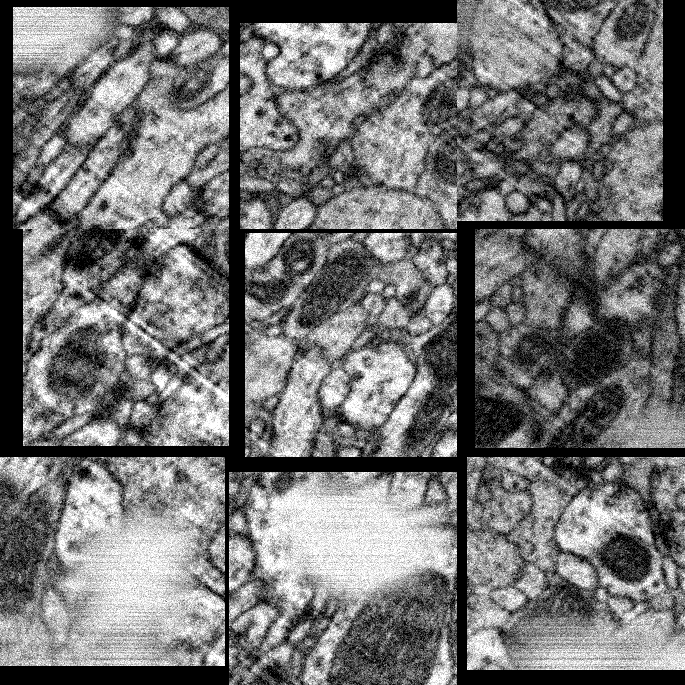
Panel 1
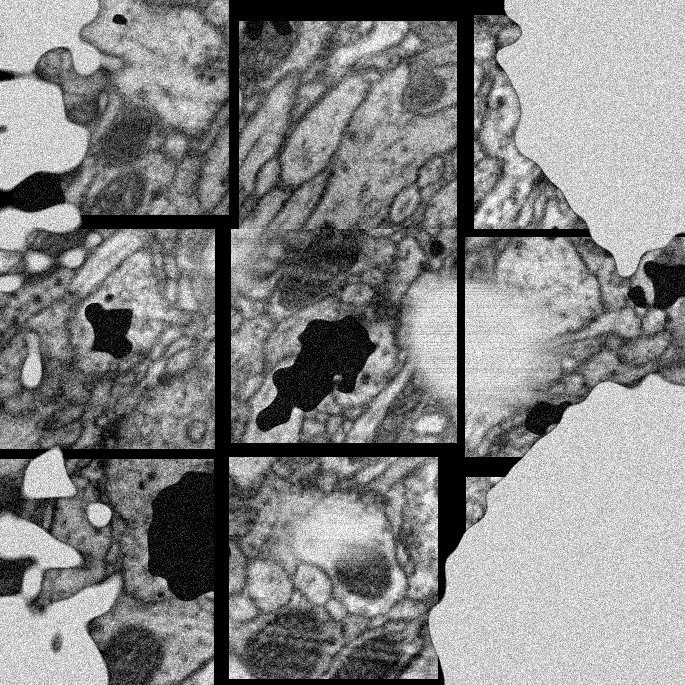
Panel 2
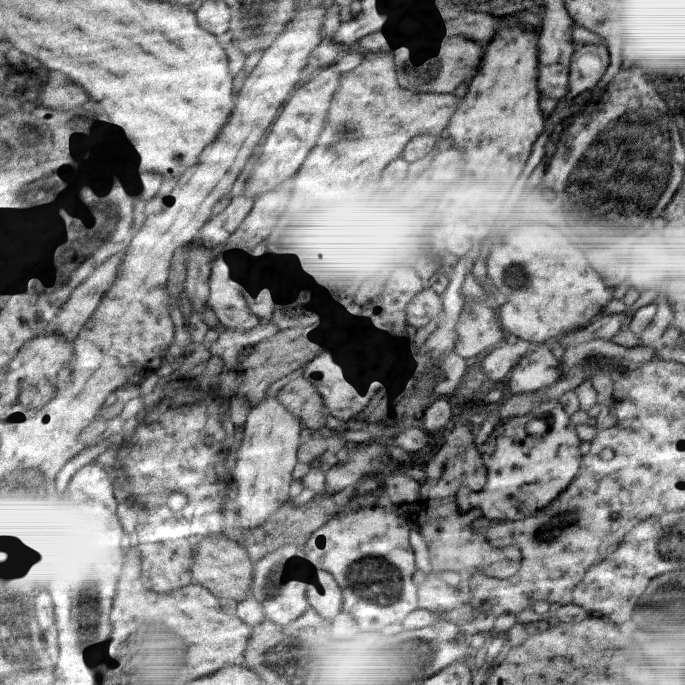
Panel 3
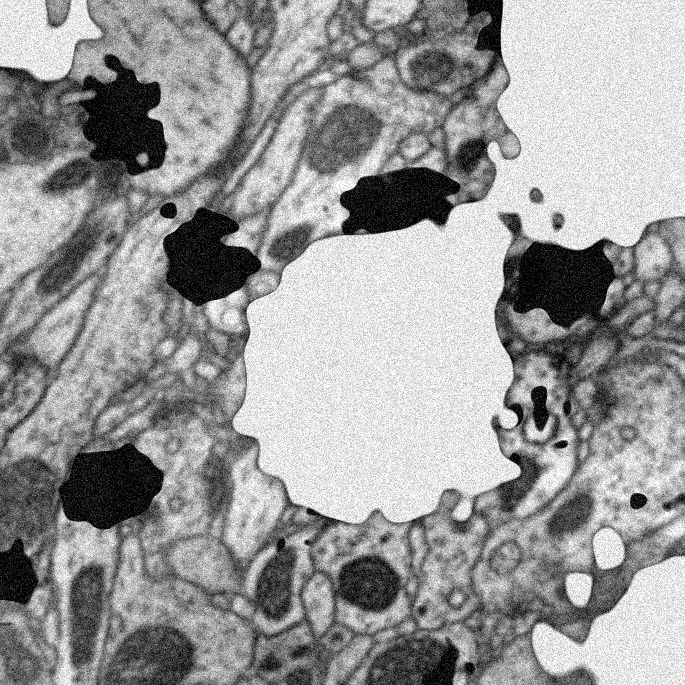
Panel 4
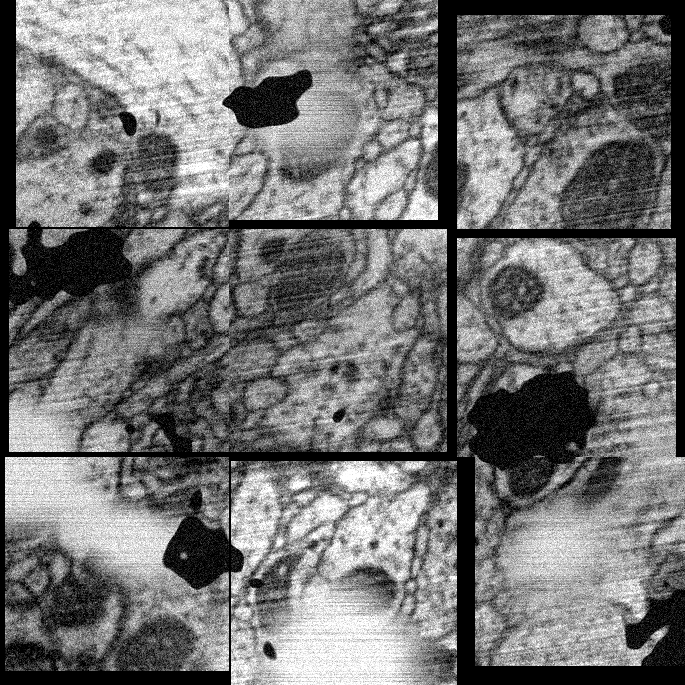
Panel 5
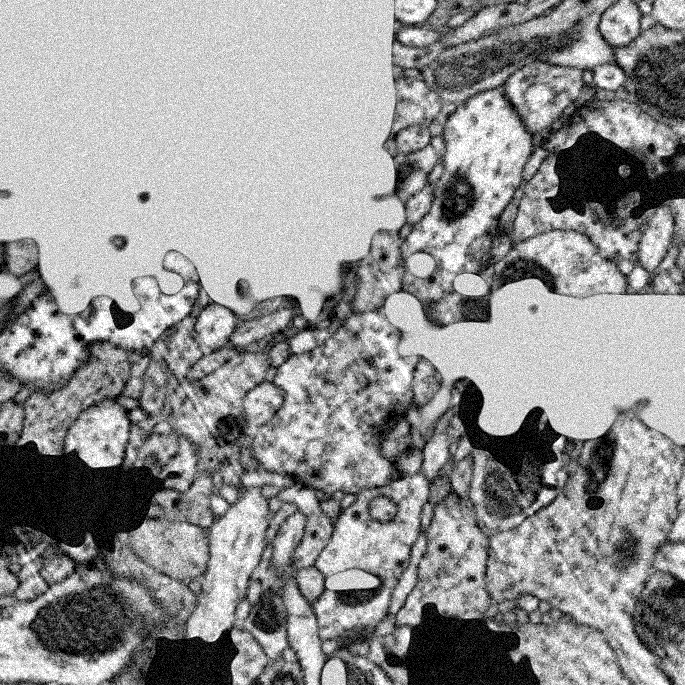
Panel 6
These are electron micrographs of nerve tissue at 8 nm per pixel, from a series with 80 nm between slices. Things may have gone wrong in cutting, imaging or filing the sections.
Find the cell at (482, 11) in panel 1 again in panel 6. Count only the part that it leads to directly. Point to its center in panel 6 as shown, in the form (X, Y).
(556, 287)

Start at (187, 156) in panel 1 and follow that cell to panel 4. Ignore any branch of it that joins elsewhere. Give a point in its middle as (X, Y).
(365, 116)

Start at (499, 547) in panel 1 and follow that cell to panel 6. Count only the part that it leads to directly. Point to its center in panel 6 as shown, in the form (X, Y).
(179, 550)

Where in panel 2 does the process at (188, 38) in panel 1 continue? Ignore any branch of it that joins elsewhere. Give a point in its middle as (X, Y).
(480, 47)

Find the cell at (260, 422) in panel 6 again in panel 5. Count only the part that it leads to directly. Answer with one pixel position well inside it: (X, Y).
(263, 393)

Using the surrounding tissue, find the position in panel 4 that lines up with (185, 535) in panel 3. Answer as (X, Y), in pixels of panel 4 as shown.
(185, 535)

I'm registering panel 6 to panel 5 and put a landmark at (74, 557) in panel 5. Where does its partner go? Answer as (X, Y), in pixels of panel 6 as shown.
(70, 571)

